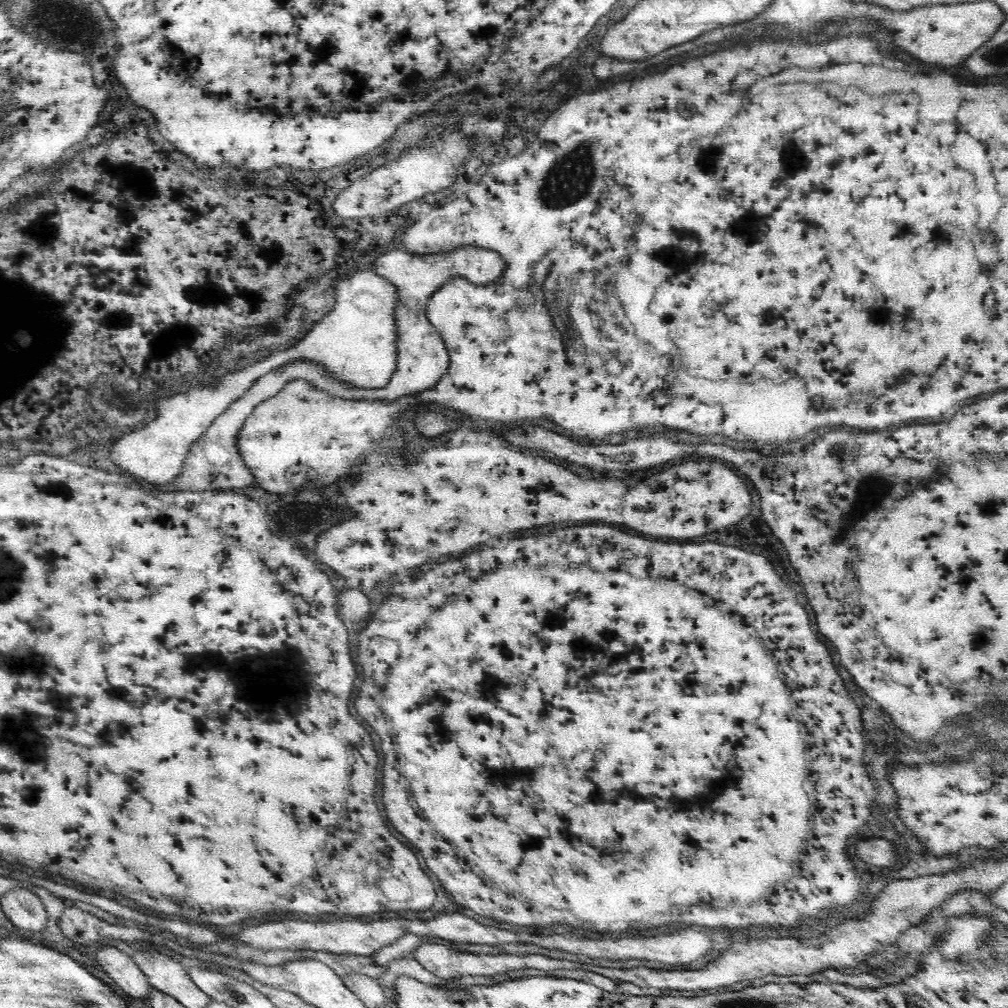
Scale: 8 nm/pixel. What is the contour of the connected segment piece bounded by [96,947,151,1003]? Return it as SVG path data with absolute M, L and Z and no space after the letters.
M106 947L96 954L96 960L102 966L104 973L112 978L114 984L119 986L126 995L148 1002L151 986L133 958L120 952L118 948Z

